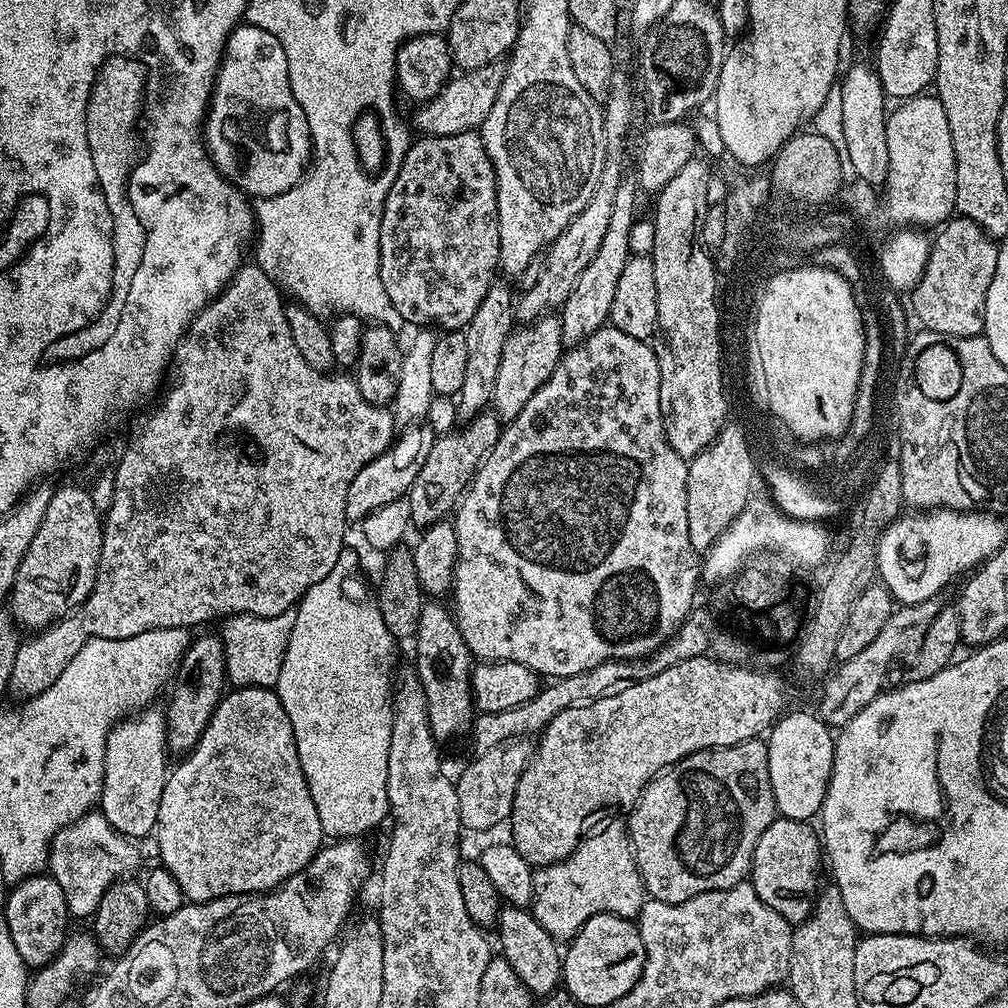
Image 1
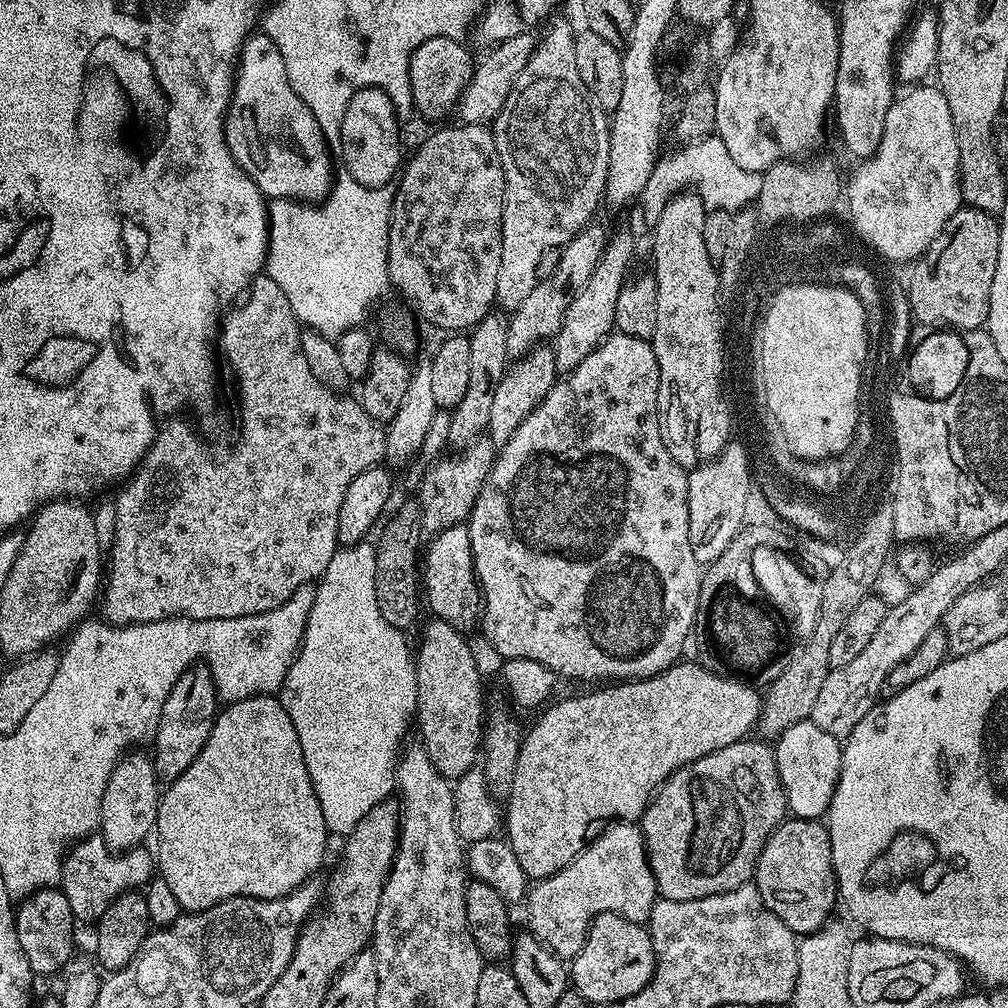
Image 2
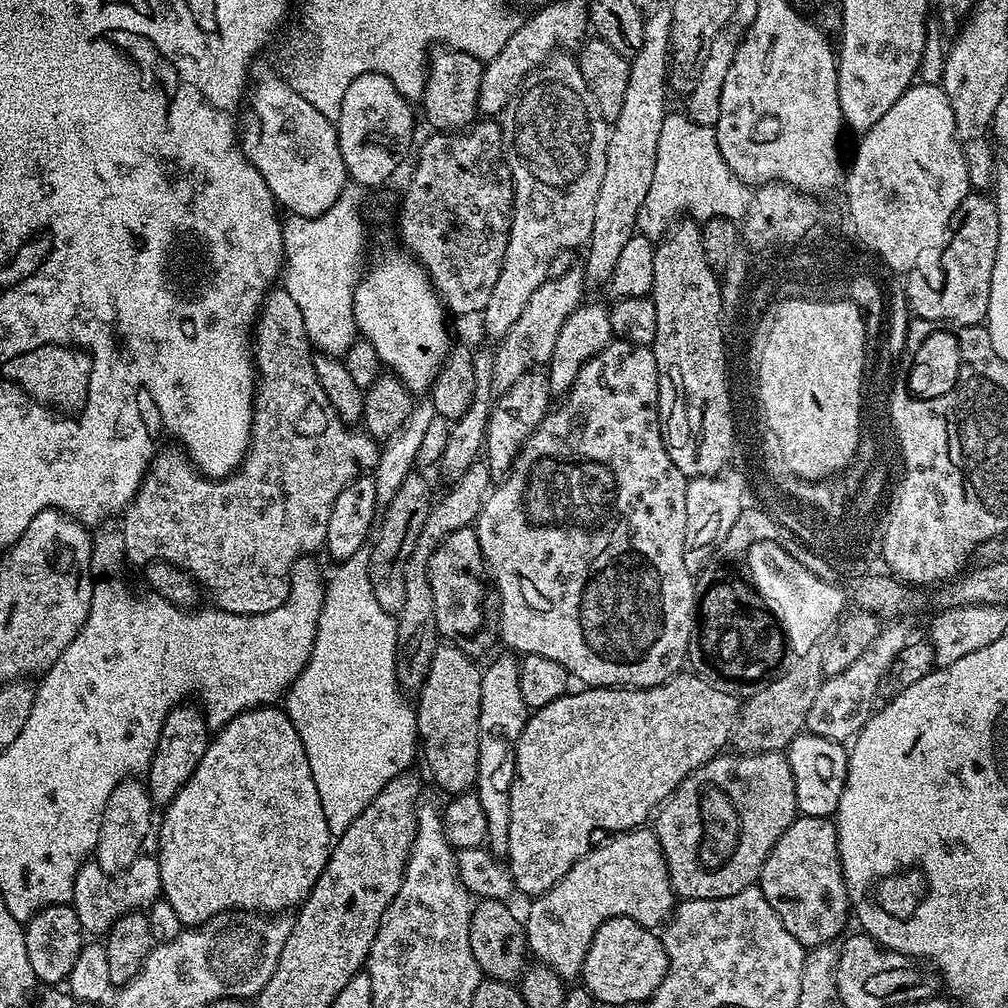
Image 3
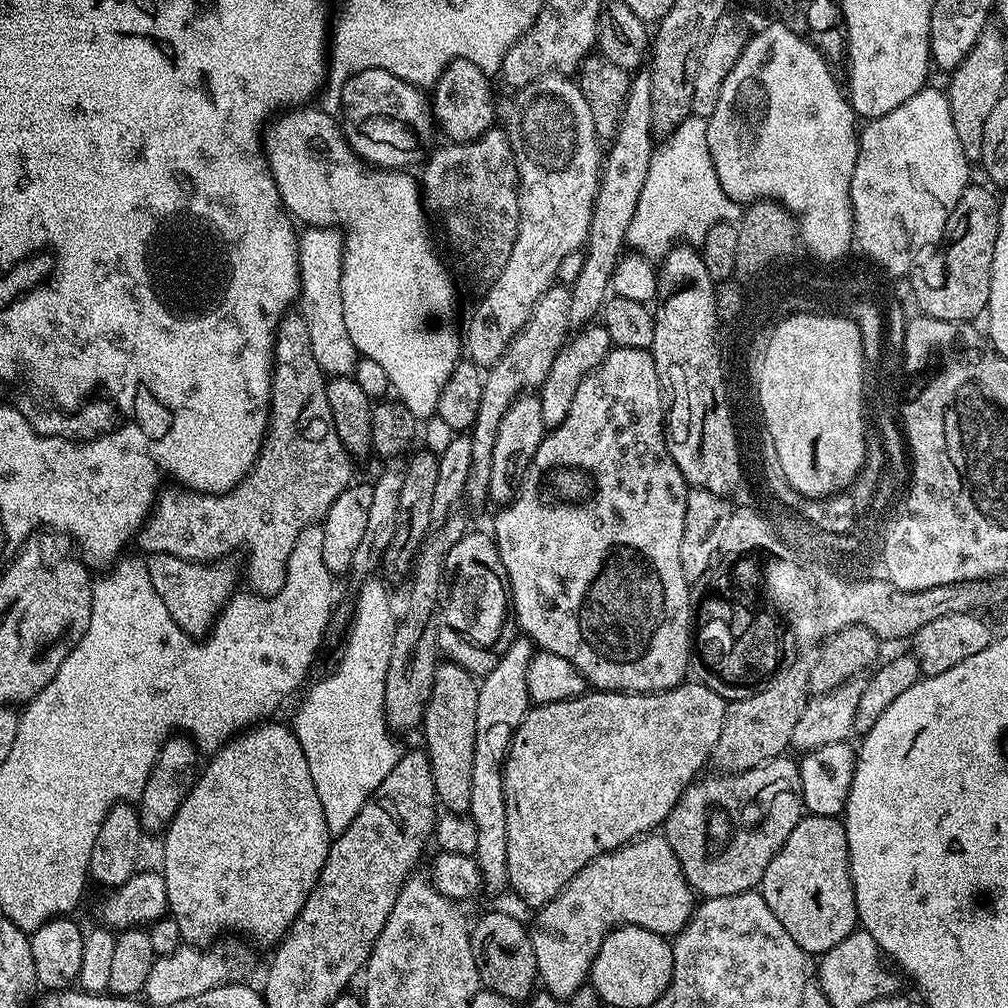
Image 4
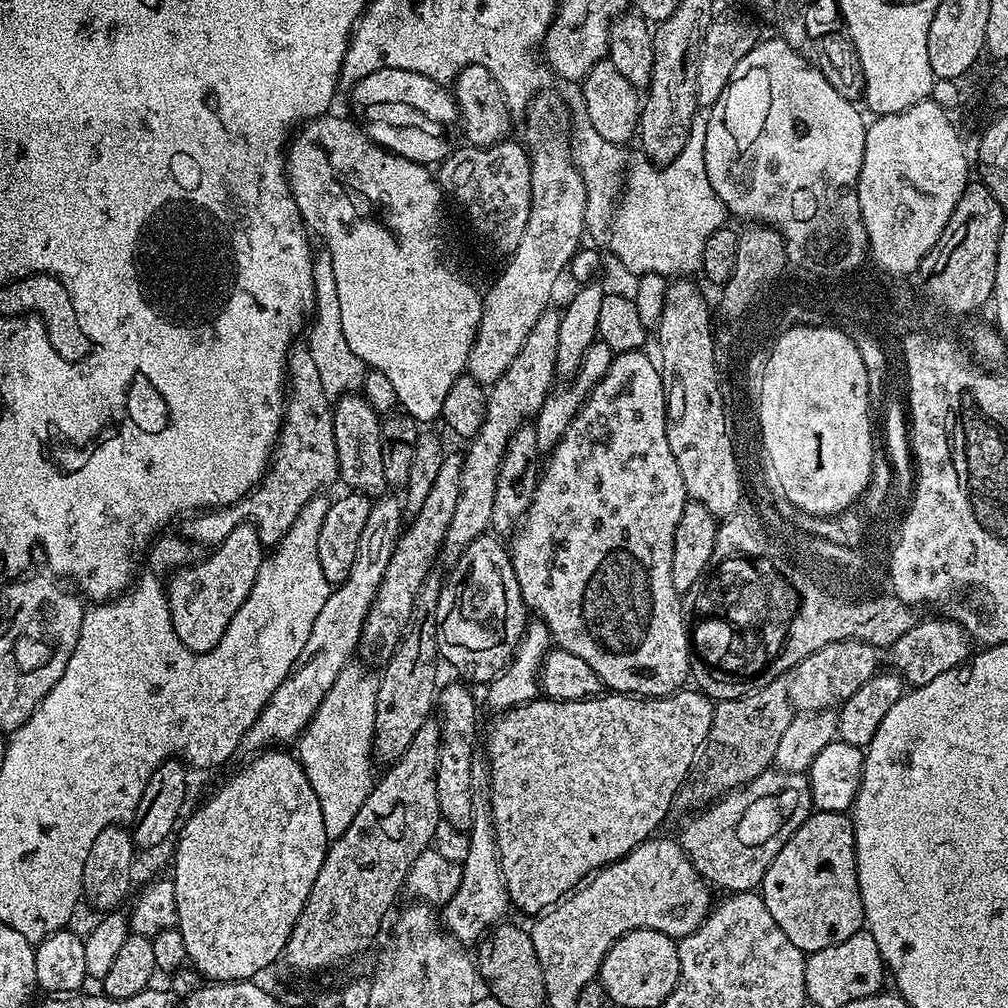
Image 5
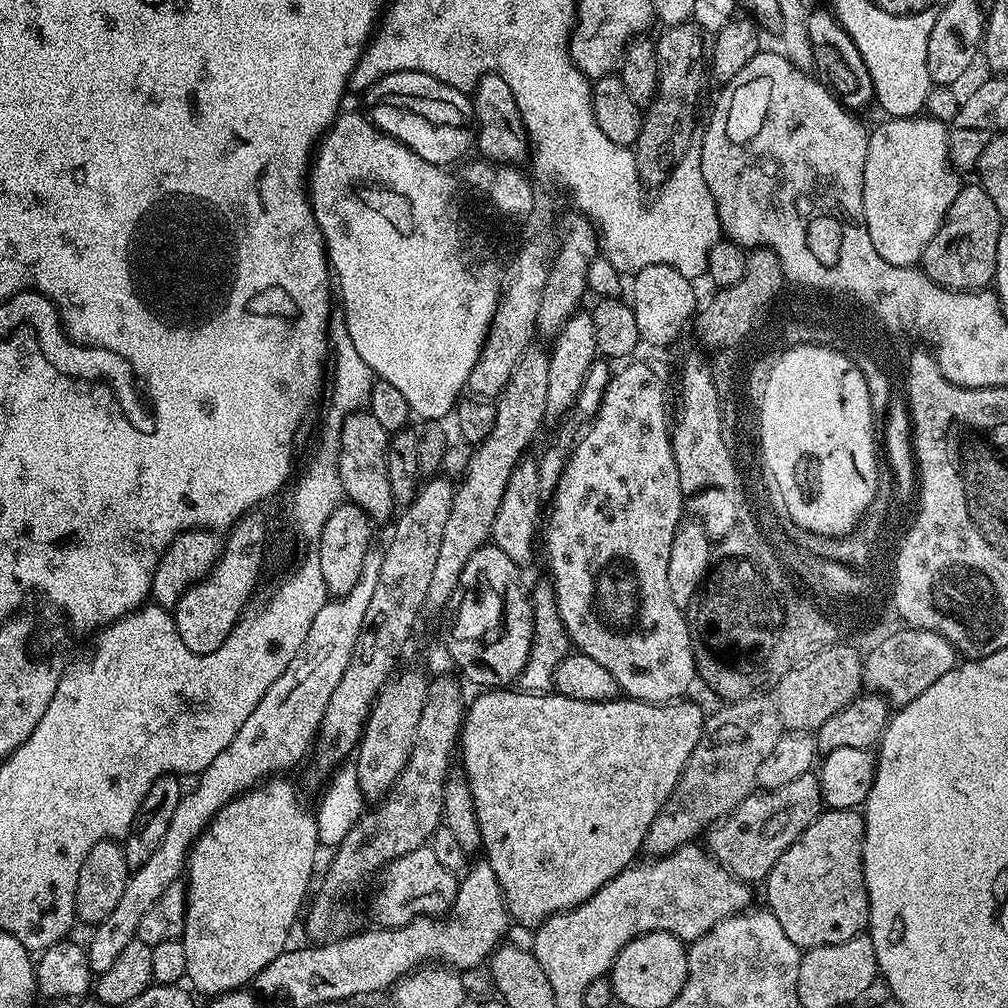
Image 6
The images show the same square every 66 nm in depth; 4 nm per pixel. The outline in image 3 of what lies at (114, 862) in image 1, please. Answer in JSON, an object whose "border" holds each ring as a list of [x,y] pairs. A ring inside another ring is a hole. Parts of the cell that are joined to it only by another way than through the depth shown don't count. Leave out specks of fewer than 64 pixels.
{"border":[[[159,863],[133,864],[124,875],[115,878],[81,879],[76,886],[74,907],[84,921],[85,929],[96,934],[108,934],[121,920],[130,916],[143,917],[151,913],[161,897],[162,878]]]}

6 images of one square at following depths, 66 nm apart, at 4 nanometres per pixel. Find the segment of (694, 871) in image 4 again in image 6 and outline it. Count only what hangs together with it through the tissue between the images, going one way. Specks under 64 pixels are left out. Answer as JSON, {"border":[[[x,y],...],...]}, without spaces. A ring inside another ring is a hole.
{"border":[[[815,771],[786,782],[786,786],[753,791],[719,824],[708,829],[706,848],[727,872],[738,880],[763,881],[778,858],[818,819],[825,807],[820,793],[820,777]]]}

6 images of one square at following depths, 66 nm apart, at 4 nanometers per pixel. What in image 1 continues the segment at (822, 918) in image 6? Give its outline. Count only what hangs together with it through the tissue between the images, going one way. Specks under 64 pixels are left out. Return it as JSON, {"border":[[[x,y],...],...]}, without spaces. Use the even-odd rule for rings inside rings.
{"border":[[[777,818],[766,826],[762,838],[758,838],[758,846],[754,846],[750,883],[762,902],[793,926],[799,926],[810,915],[818,895],[816,871],[820,860],[822,864],[822,836],[812,826],[807,820]]]}

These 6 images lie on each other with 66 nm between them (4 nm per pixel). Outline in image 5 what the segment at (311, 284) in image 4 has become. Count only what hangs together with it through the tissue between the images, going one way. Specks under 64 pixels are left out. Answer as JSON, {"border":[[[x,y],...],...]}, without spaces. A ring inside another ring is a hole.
{"border":[[[320,254],[315,257],[312,273],[316,307],[306,332],[306,347],[310,358],[314,358],[318,379],[322,381],[322,390],[327,394],[329,401],[335,402],[341,396],[351,396],[363,389],[366,366],[362,358],[358,358],[358,354],[354,354],[354,350],[350,350],[350,345],[346,343],[346,334],[342,331],[342,309],[338,303],[338,285],[334,283],[334,266],[328,255]]]}

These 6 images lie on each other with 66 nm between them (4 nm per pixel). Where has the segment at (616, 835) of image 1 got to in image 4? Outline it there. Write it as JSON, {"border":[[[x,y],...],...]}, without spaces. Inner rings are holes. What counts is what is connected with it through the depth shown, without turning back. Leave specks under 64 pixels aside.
{"border":[[[645,834],[630,844],[596,856],[560,891],[559,896],[555,896],[537,911],[540,913],[533,918],[532,924],[530,923],[539,983],[557,1000],[568,1000],[570,994],[574,994],[574,990],[578,990],[578,986],[582,986],[589,979],[594,958],[604,937],[612,929],[619,928],[621,924],[633,924],[665,938],[672,938],[688,925],[693,911],[694,893],[685,882],[678,860],[674,858],[674,850],[670,850],[663,835]]]}

